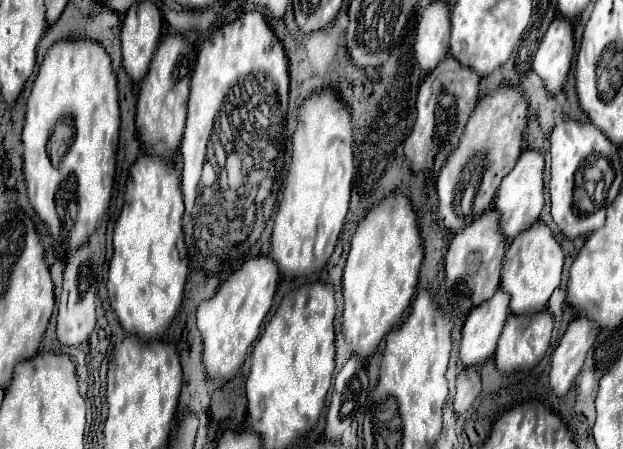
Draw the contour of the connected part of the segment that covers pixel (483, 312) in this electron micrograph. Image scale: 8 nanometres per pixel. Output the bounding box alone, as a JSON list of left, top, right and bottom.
[462,290,510,368]

